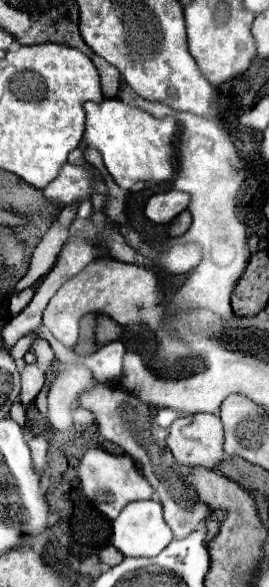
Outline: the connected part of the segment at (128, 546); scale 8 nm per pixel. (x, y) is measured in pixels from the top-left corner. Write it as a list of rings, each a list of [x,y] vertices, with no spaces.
[[[158,500],[130,502],[114,520],[112,544],[124,556],[156,556],[160,550],[164,550],[170,544],[170,540],[172,540],[172,530],[162,518],[162,504]]]

